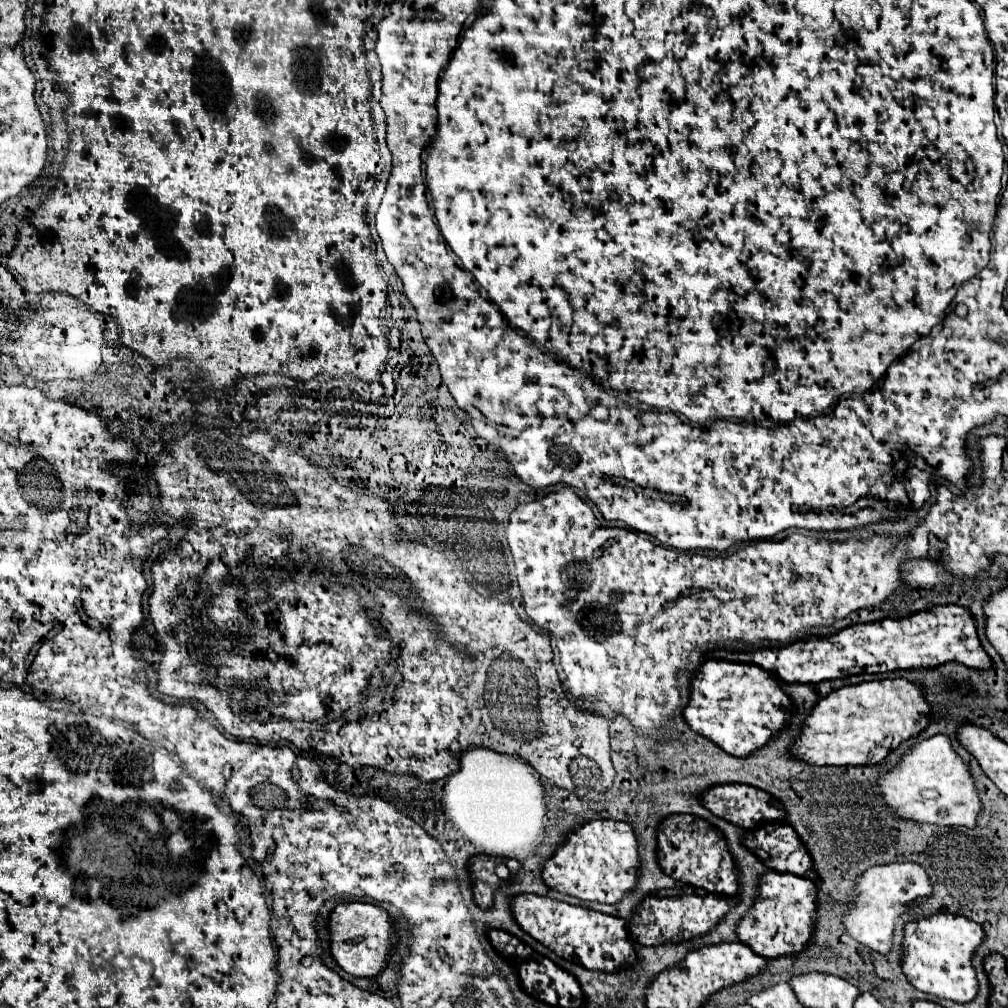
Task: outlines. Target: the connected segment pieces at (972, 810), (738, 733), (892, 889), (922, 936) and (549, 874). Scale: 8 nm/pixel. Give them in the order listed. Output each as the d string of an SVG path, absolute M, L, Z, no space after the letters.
M934 735L910 747L898 765L880 775L876 781L876 793L898 819L920 825L932 823L972 827L976 825L978 811L982 809L968 767L952 751L948 735Z
M708 659L690 681L690 701L682 711L684 721L694 733L710 739L728 755L748 757L788 723L790 697L780 689L776 677L758 665Z
M890 863L870 867L856 879L854 895L844 901L848 905L846 913L842 915L844 931L860 945L886 955L892 943L894 919L900 917L904 911L912 909L914 903L918 903L916 899L930 895L932 895L930 879L918 863Z
M934 913L920 917L904 925L902 941L902 973L912 987L936 997L952 999L956 1003L968 1003L978 993L978 981L970 963L974 947L984 939L984 931L978 923L952 913Z
M594 819L566 835L566 841L544 863L542 879L550 889L578 899L616 903L636 885L638 865L638 843L632 827L622 821Z

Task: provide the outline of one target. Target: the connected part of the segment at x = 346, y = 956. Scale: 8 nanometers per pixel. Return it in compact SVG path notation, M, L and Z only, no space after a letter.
M362 901L340 903L330 911L328 927L330 953L346 973L354 977L374 977L384 969L386 955L390 947L396 943L396 927L384 909Z

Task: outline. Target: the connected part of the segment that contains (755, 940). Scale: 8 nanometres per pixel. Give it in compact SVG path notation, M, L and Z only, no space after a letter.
M768 871L758 881L758 895L750 911L738 921L736 937L762 957L780 957L806 949L816 921L816 885L806 877Z

